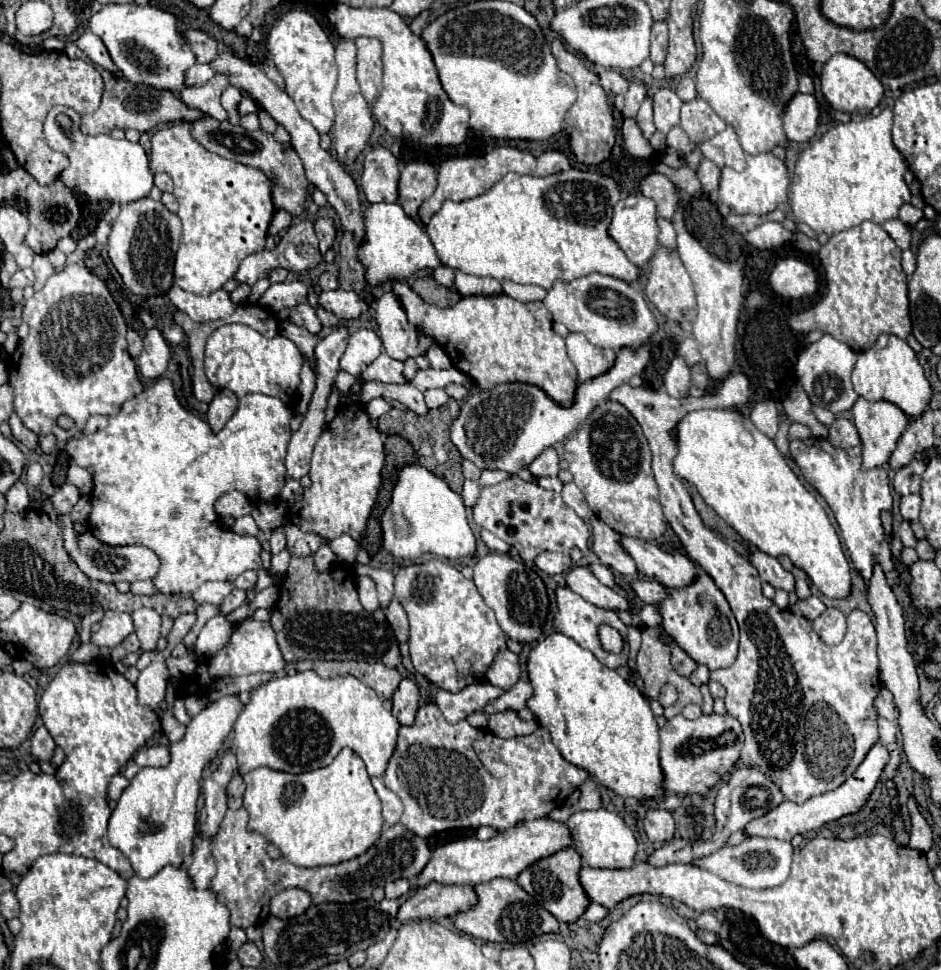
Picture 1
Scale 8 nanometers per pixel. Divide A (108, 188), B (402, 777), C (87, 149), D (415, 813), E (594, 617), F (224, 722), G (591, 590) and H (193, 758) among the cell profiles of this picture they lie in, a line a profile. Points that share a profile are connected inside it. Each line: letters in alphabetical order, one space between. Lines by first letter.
A C
B D
E
F H
G

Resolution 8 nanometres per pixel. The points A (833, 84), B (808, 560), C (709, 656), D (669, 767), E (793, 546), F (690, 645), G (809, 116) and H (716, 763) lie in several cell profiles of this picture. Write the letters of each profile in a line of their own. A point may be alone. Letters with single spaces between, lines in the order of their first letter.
A
B E
C F
D H
G

